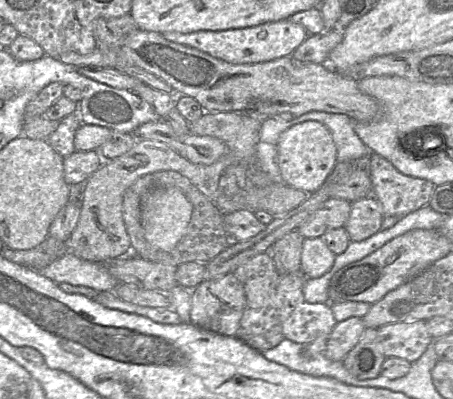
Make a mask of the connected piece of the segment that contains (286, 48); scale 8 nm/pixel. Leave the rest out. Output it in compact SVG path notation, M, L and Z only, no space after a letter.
M284 19L246 28L222 31L201 30L191 33L166 32L162 35L169 41L196 48L232 64L254 64L291 56L293 51L306 40L309 33L301 25Z

